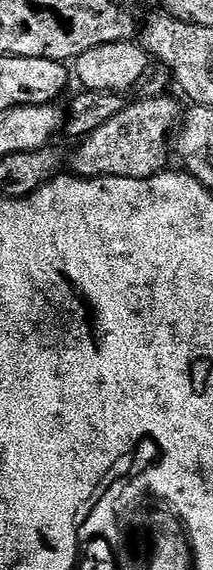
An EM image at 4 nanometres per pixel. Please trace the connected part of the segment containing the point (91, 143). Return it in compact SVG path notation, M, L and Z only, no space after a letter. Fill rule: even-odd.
M142 98L139 102L131 101L119 114L112 116L112 120L108 120L108 124L96 128L96 132L92 132L87 138L81 139L79 146L82 147L74 154L73 173L80 178L150 178L153 174L163 173L167 169L166 157L172 154L172 135L179 129L183 117L184 106L181 106L174 98Z

